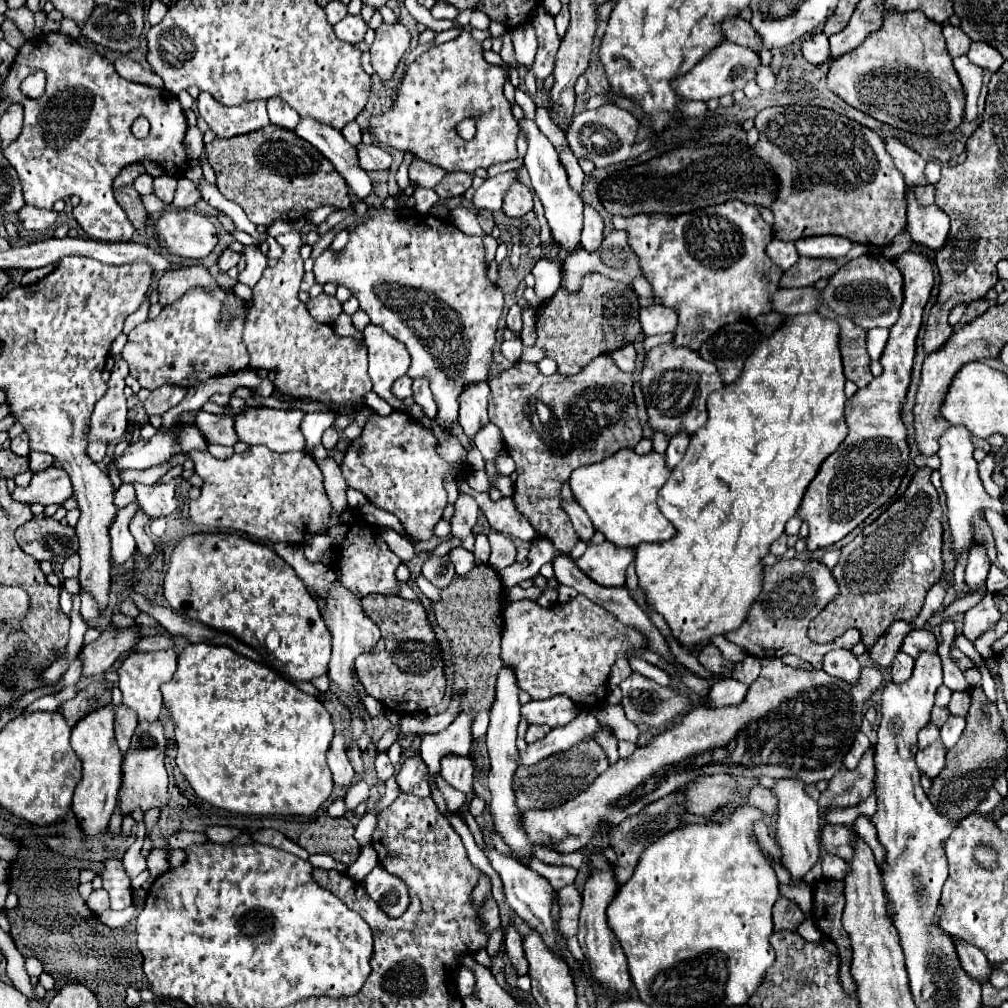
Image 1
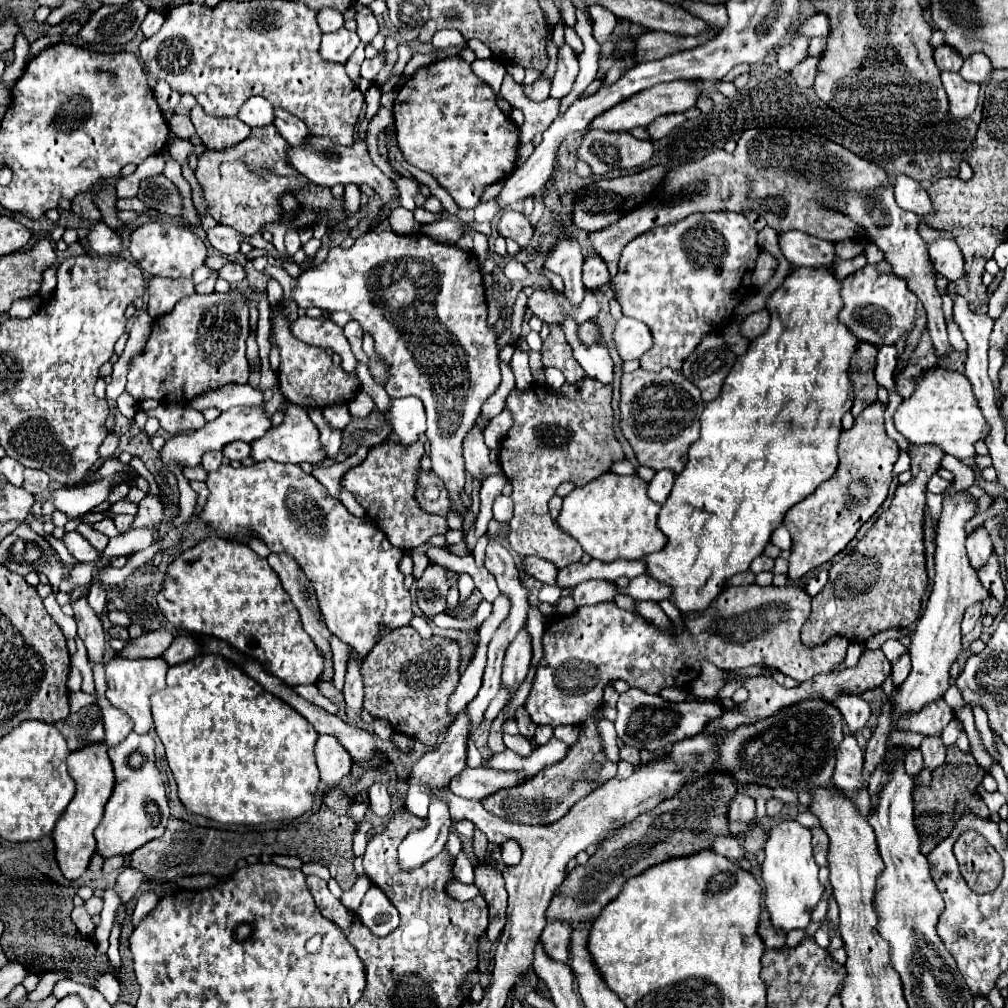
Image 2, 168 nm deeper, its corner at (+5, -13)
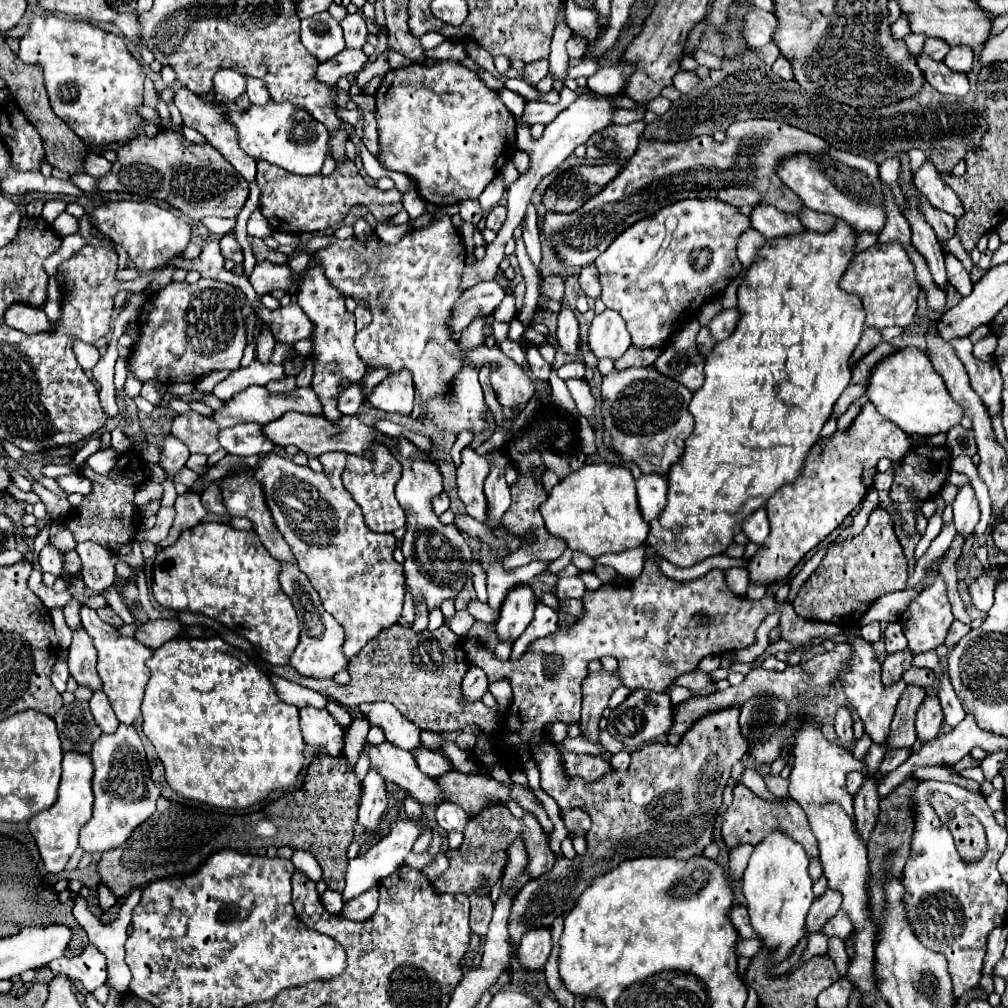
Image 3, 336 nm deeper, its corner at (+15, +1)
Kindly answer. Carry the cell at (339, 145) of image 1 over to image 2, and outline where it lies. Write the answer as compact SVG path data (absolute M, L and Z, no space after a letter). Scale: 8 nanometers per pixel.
M274 108L274 126L280 132L280 136L294 146L300 146L306 142L306 136L310 134L306 124L299 118L294 118L292 114L288 114L282 108Z

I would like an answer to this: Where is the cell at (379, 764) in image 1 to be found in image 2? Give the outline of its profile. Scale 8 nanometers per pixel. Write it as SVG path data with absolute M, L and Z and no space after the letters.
M374 782L368 790L370 796L370 812L378 818L386 818L390 814L390 806L392 806L392 798L386 790L386 786L382 782Z

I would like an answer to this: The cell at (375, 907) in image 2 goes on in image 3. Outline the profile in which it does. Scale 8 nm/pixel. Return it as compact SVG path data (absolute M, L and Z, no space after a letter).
M372 886L370 890L362 892L356 900L350 900L344 904L344 910L340 912L344 918L352 918L352 920L368 920L378 908L378 886Z

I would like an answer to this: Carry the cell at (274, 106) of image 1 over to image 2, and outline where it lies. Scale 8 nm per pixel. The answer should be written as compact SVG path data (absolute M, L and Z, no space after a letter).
M254 96L254 98L250 98L242 104L242 110L238 112L238 118L252 128L254 126L268 126L268 124L272 124L274 108L266 98Z

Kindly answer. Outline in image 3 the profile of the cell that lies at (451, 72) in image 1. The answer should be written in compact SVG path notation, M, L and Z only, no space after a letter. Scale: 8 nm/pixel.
M454 60L388 70L376 92L376 120L382 166L412 176L418 182L420 196L440 208L478 198L516 150L516 120L502 104L498 92L490 90L476 72Z

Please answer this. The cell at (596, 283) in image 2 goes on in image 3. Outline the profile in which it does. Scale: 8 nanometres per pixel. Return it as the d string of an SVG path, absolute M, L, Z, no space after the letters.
M594 264L582 266L578 278L580 278L580 288L584 290L584 294L596 300L600 296L600 280L598 280L598 270L594 268Z

